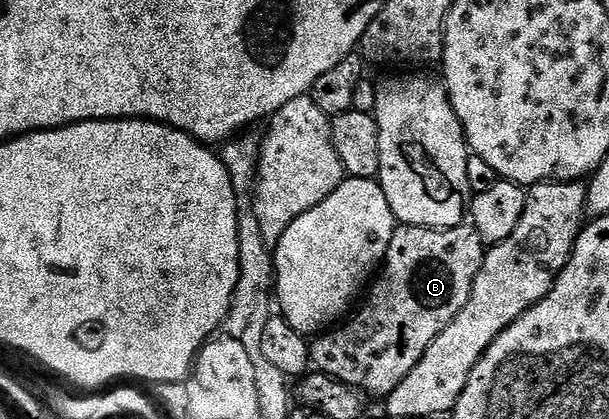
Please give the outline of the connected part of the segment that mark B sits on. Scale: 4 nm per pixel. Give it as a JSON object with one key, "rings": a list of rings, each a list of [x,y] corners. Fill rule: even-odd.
{"rings":[[[471,225],[447,229],[397,226],[384,254],[383,264],[374,282],[367,288],[368,300],[359,304],[360,312],[356,316],[353,314],[347,321],[325,330],[311,340],[311,366],[317,372],[328,375],[346,386],[359,389],[368,397],[386,397],[394,393],[394,389],[402,385],[410,369],[418,365],[426,349],[430,349],[432,342],[444,332],[446,325],[450,325],[450,321],[458,317],[462,305],[466,305],[470,289],[474,285],[474,277],[478,277],[478,269],[485,254],[486,244]]]}

